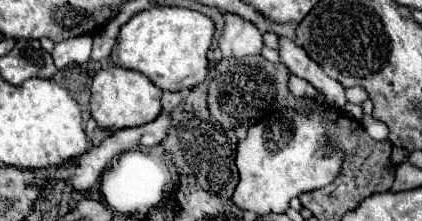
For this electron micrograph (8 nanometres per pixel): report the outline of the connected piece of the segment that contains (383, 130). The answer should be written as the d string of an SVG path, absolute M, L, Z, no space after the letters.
M364 115L364 117L362 117L362 125L364 125L364 129L368 131L370 137L380 139L380 141L388 139L388 127L386 127L382 121L378 121L378 119L370 117L370 115Z

